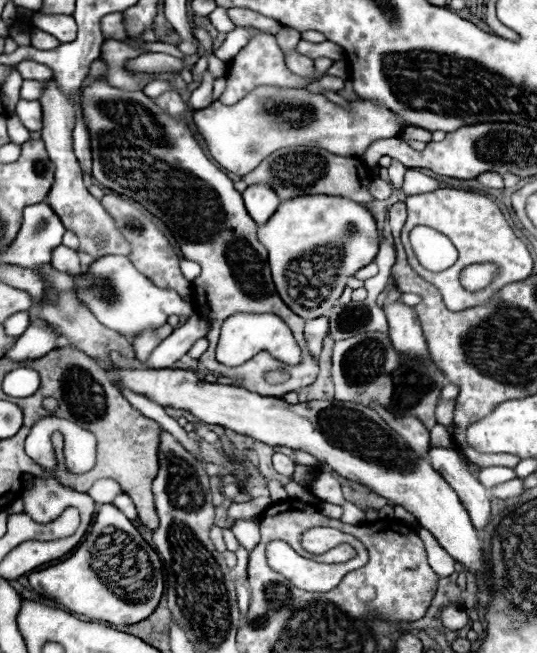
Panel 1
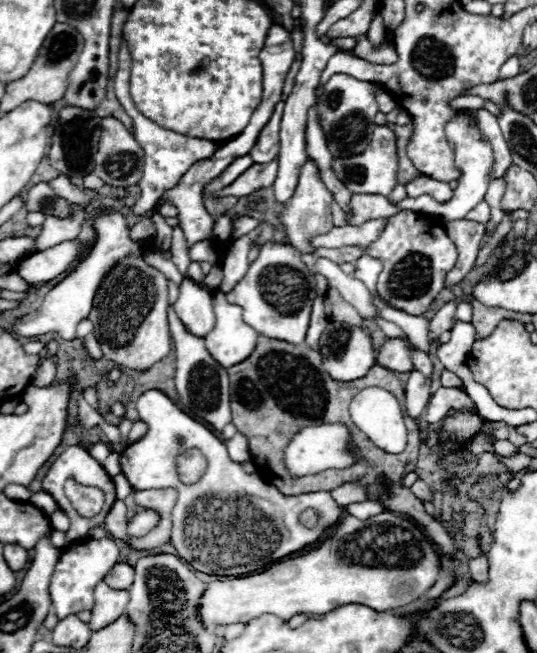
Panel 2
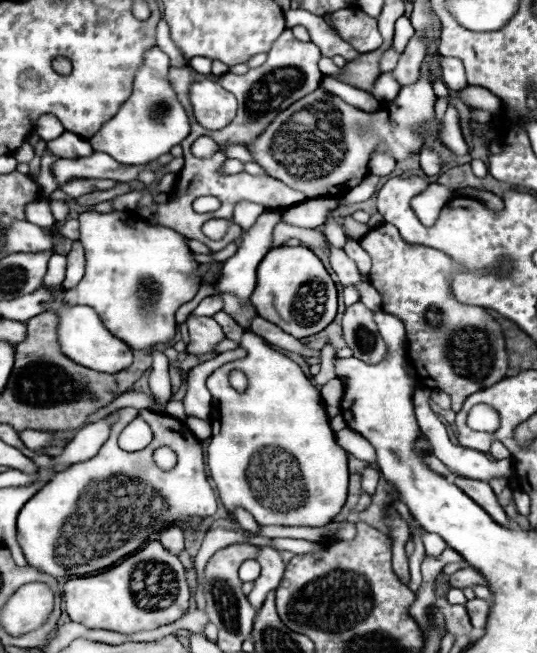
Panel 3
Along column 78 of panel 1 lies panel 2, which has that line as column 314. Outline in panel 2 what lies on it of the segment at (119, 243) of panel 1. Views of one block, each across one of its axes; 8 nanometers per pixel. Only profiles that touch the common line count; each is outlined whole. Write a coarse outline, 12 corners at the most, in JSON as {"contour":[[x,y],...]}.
{"contour":[[314,162],[300,170],[282,228],[302,254],[334,228],[332,192]]}

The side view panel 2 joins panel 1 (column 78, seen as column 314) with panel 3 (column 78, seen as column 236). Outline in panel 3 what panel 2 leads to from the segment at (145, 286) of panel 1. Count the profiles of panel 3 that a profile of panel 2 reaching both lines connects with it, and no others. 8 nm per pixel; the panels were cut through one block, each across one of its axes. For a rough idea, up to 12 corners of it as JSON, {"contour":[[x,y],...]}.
{"contour":[[134,212],[80,214],[94,308],[132,350],[176,334],[200,280],[186,238]]}

